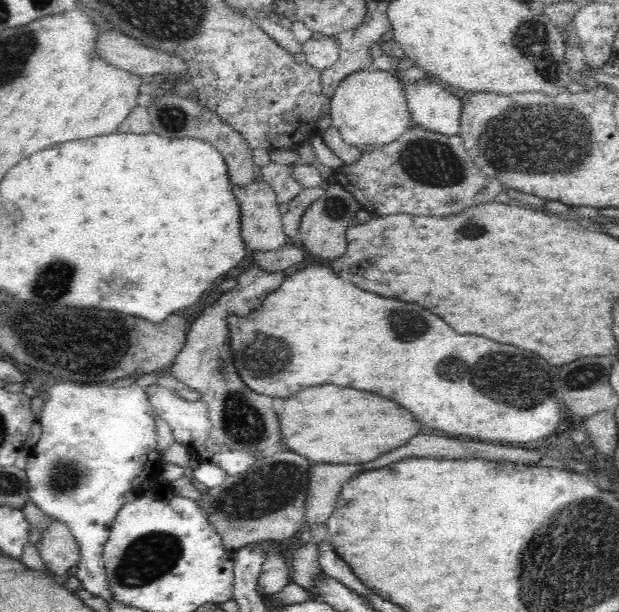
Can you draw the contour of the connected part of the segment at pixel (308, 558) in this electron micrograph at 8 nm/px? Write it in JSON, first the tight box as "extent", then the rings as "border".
{"extent":[292,543,321,592],"border":[[[305,543],[297,547],[292,553],[293,582],[315,592],[314,586],[315,575],[319,575],[321,567],[318,561],[318,544]]]}

